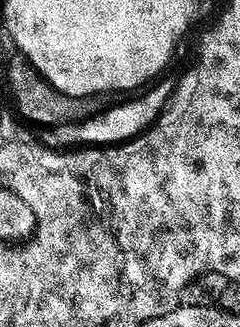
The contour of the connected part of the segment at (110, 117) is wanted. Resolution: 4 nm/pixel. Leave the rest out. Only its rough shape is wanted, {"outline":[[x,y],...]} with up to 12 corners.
{"outline":[[160,77],[143,96],[73,124],[42,127],[51,149],[118,144],[163,112],[176,79]]}

